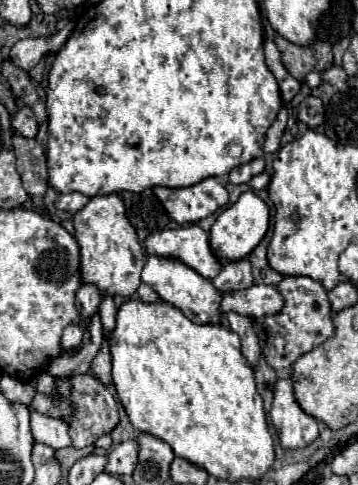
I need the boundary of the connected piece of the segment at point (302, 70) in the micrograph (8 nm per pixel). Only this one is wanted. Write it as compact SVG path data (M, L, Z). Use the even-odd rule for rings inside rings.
M276 35L274 43L282 55L282 63L286 71L300 83L304 83L310 71L322 73L334 67L334 53L328 41L314 41L310 47L298 47L286 41L284 37Z

